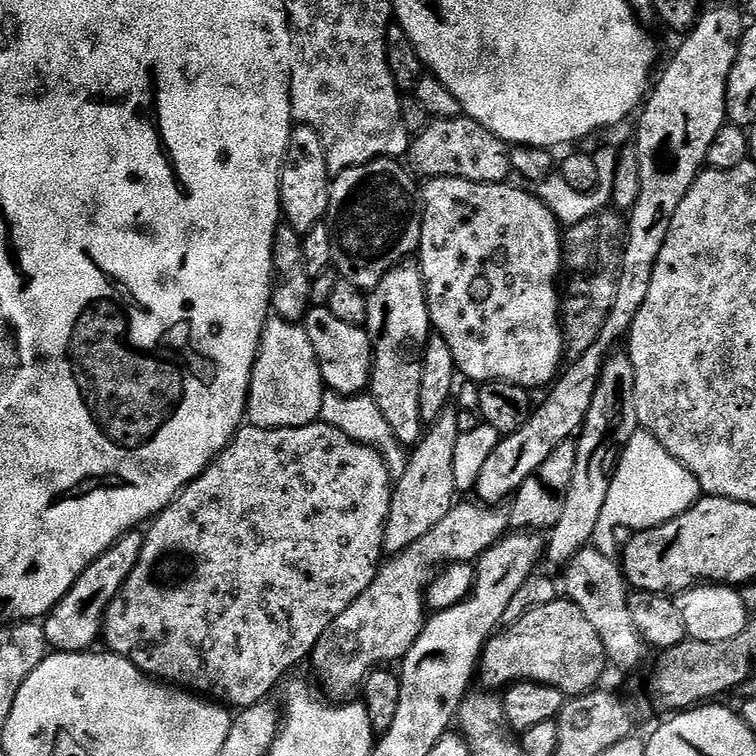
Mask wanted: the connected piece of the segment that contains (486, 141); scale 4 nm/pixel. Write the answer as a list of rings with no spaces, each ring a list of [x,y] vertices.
[[[463,114],[449,120],[433,119],[428,127],[411,137],[406,153],[406,164],[417,177],[424,176],[425,181],[438,178],[462,178],[479,184],[502,184],[513,175],[508,153],[509,145],[498,139],[486,126],[474,122]]]

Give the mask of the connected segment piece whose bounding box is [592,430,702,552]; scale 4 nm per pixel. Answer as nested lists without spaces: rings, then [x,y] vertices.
[[[638,430],[626,442],[624,451],[620,453],[620,461],[616,463],[616,470],[612,473],[610,494],[606,494],[606,506],[602,506],[602,518],[598,518],[598,526],[594,526],[592,544],[599,552],[608,552],[608,543],[612,540],[612,528],[632,528],[628,530],[643,530],[656,528],[660,524],[678,518],[686,510],[690,510],[701,499],[700,483],[682,462],[678,462],[653,438],[649,432]]]

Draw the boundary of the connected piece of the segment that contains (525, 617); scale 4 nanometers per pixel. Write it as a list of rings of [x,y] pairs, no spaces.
[[[557,598],[554,602],[531,608],[522,614],[522,618],[497,631],[490,641],[490,648],[493,652],[485,651],[478,664],[478,680],[488,690],[503,690],[509,684],[527,682],[549,684],[559,688],[568,698],[582,696],[599,685],[596,683],[603,678],[604,668],[609,667],[598,630],[590,626],[586,614],[567,598]]]

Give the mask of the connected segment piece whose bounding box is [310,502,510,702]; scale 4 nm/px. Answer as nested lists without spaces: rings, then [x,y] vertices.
[[[471,503],[453,504],[450,514],[446,514],[434,530],[418,538],[418,542],[405,552],[385,559],[374,582],[370,582],[359,598],[350,602],[350,606],[326,626],[326,634],[322,634],[314,646],[310,664],[316,667],[319,687],[329,701],[351,701],[355,697],[352,695],[363,689],[366,678],[377,666],[391,665],[391,660],[403,660],[410,646],[418,642],[426,619],[426,593],[437,569],[449,562],[472,564],[509,531],[507,507]]]

